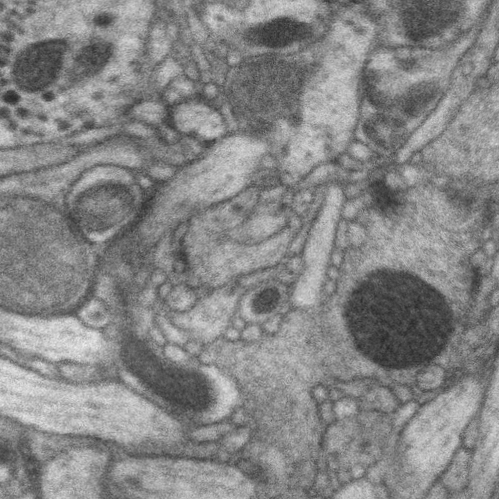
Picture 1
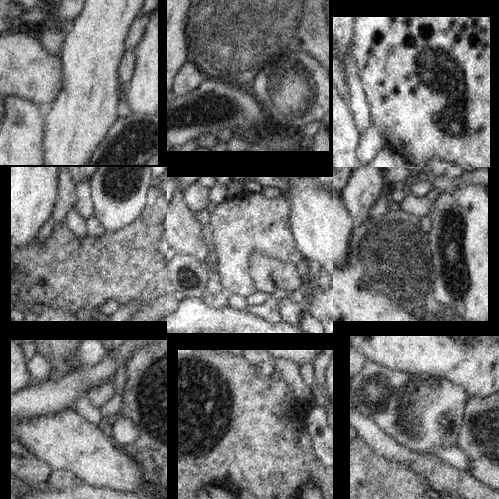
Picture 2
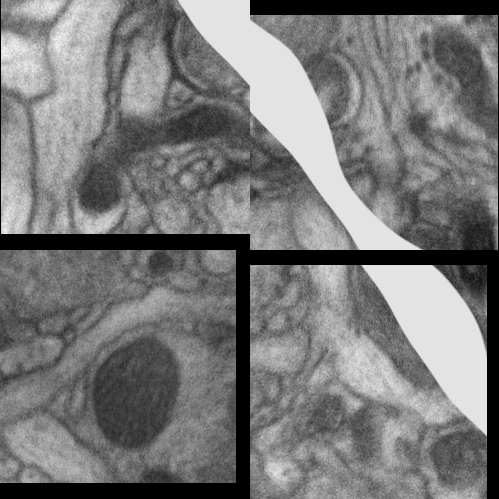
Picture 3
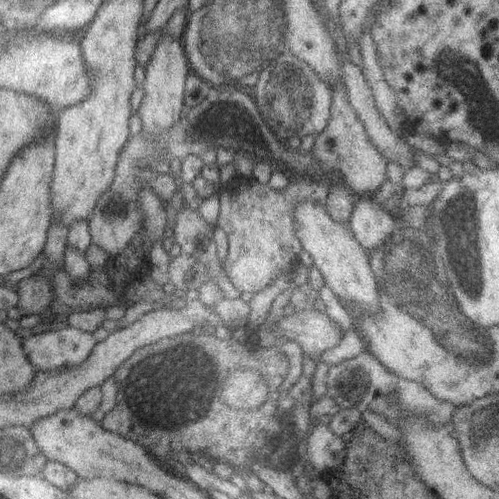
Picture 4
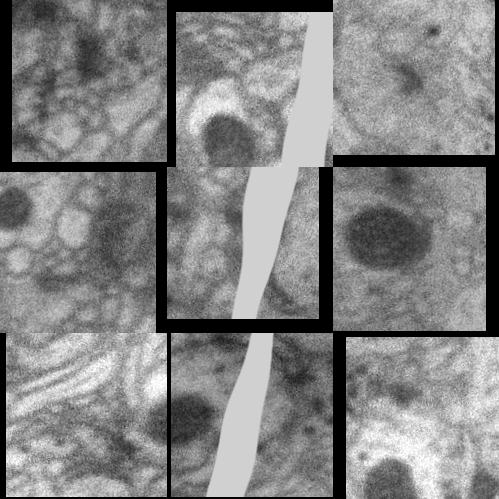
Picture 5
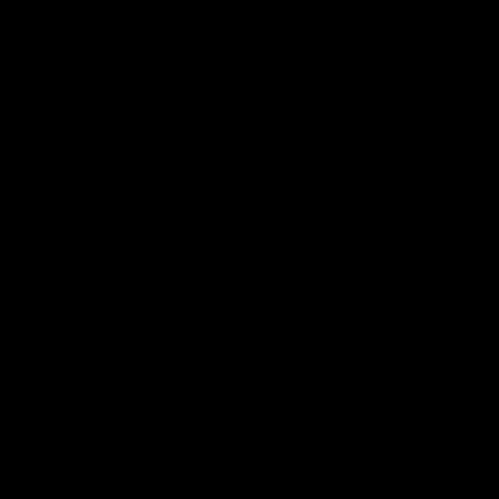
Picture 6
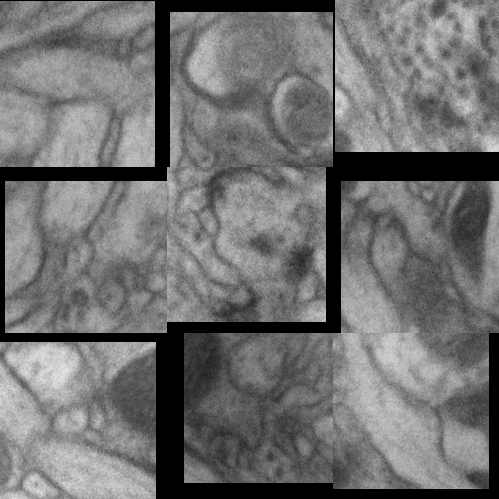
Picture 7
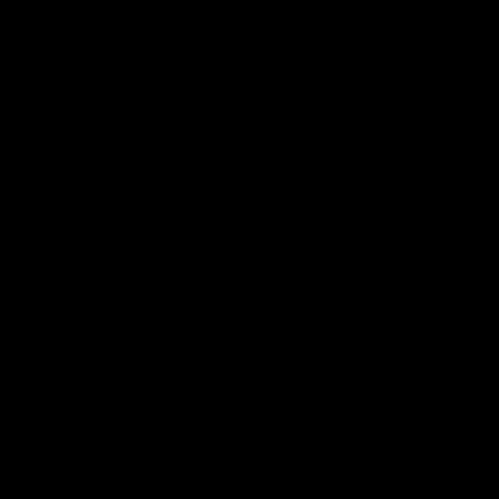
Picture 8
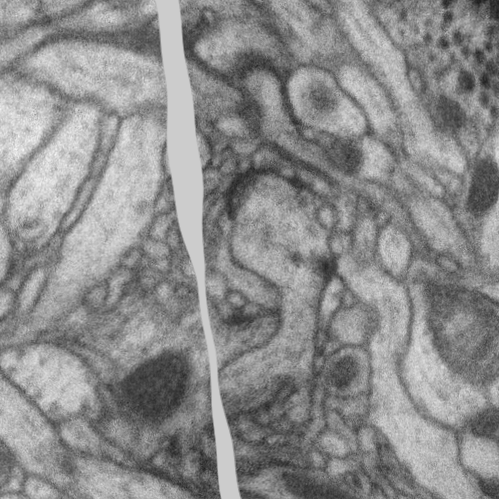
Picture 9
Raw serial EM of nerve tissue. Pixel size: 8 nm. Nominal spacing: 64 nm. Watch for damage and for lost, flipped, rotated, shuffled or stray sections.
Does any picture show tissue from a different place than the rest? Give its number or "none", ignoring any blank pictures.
5

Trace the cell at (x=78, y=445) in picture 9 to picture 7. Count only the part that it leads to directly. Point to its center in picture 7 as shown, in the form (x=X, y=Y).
(x=70, y=424)

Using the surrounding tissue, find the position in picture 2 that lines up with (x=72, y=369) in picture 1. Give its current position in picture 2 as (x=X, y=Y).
(x=127, y=71)

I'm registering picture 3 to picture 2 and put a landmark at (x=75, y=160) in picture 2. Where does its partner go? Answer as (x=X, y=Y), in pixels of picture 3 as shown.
(x=69, y=156)

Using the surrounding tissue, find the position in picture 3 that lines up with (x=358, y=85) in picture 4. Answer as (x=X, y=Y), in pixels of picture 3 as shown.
(x=385, y=78)

